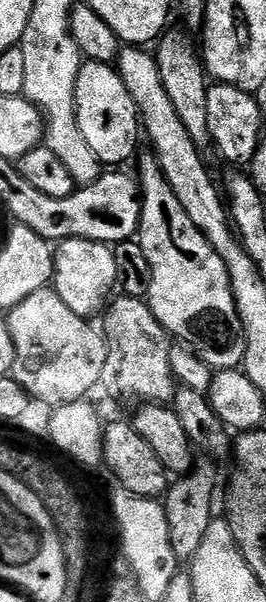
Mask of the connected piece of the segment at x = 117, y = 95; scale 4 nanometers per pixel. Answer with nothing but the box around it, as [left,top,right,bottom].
[74,60,140,168]

